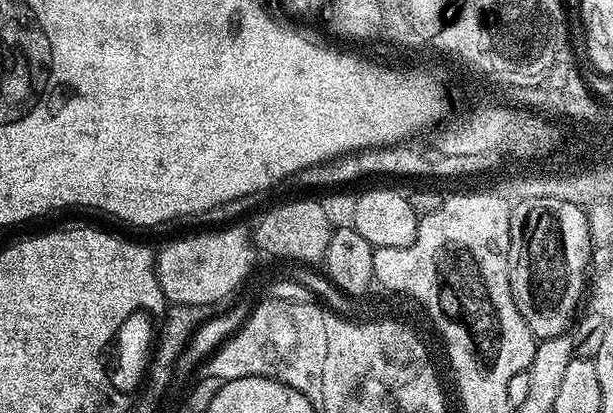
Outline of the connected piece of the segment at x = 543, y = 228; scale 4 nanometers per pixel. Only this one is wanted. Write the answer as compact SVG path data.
M534 198L512 208L508 251L510 290L526 326L530 326L537 341L565 335L577 319L576 307L579 306L580 299L582 301L585 299L586 285L590 280L588 268L590 269L592 264L590 238L592 227L590 217L583 208L572 201L562 201L561 198Z

